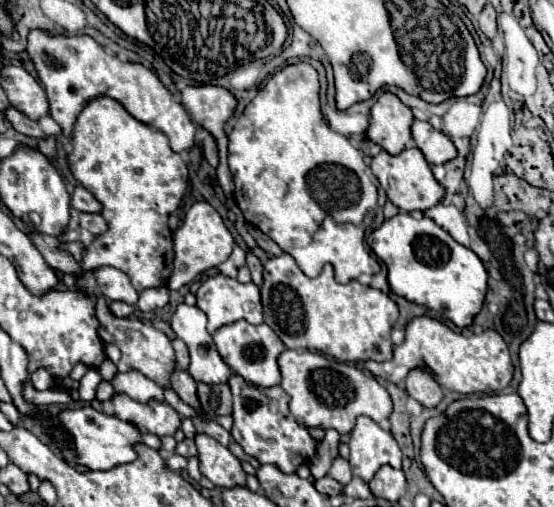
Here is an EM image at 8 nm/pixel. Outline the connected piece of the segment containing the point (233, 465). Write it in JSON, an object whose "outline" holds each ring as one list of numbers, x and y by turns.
{"outline":[[196,434,196,448,200,460,200,472,220,488,234,488,246,484,246,472,240,466,240,460,224,448,218,440,208,434]]}

